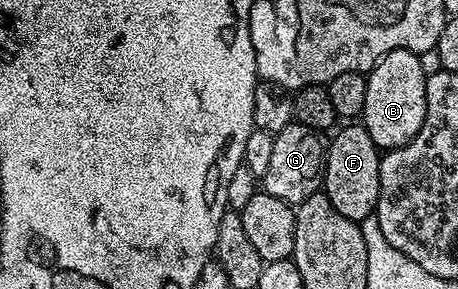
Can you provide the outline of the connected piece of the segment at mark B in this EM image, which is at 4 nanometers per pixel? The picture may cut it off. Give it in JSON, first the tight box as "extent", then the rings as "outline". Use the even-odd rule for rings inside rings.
{"extent":[360,51,426,147],"outline":[[[412,51],[388,53],[366,75],[368,97],[364,97],[360,119],[377,147],[402,147],[416,137],[426,116],[426,77],[418,55]]]}

